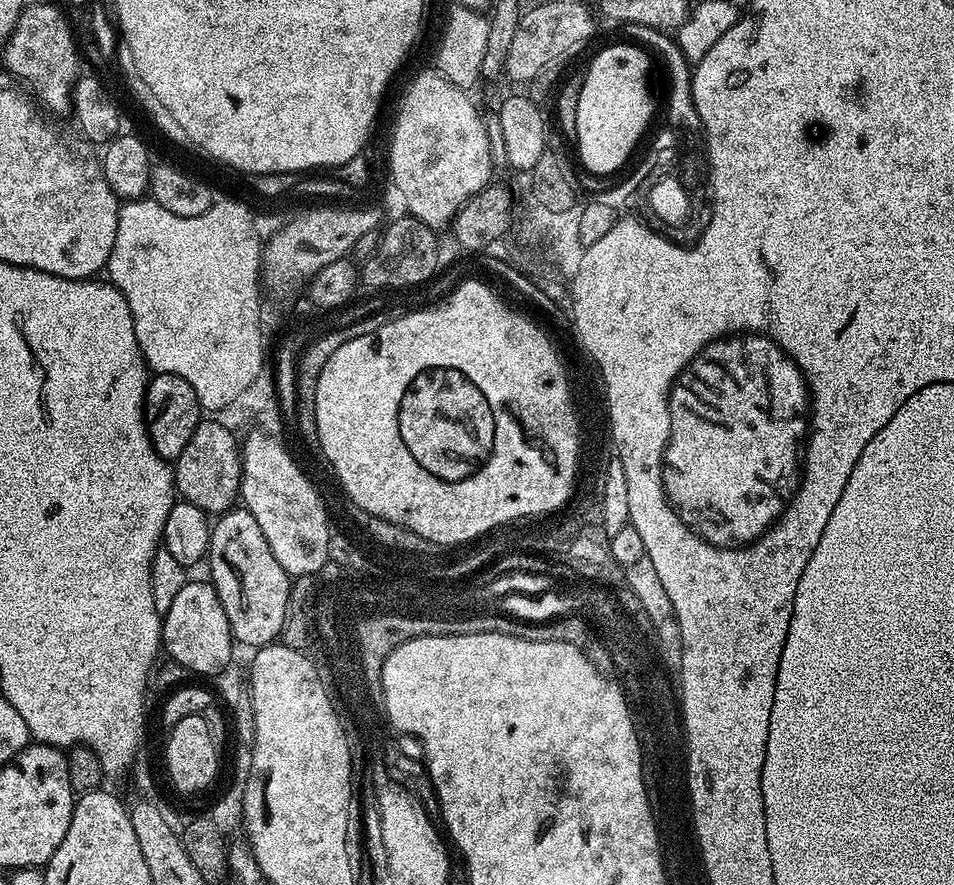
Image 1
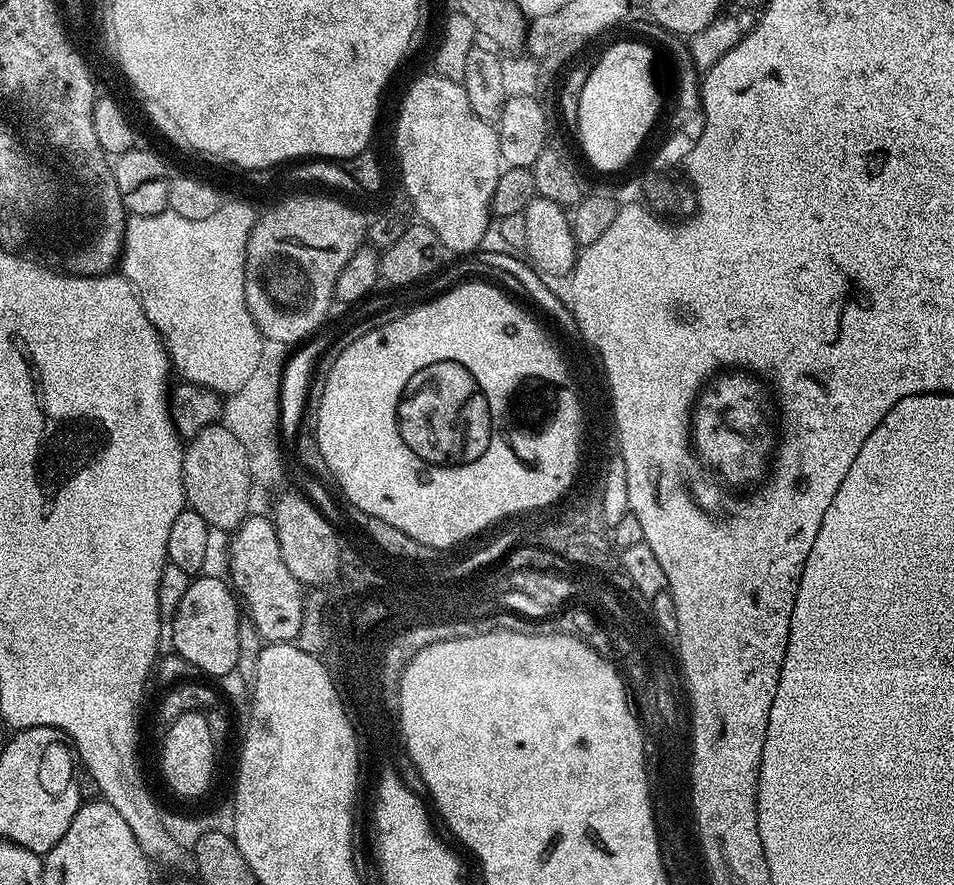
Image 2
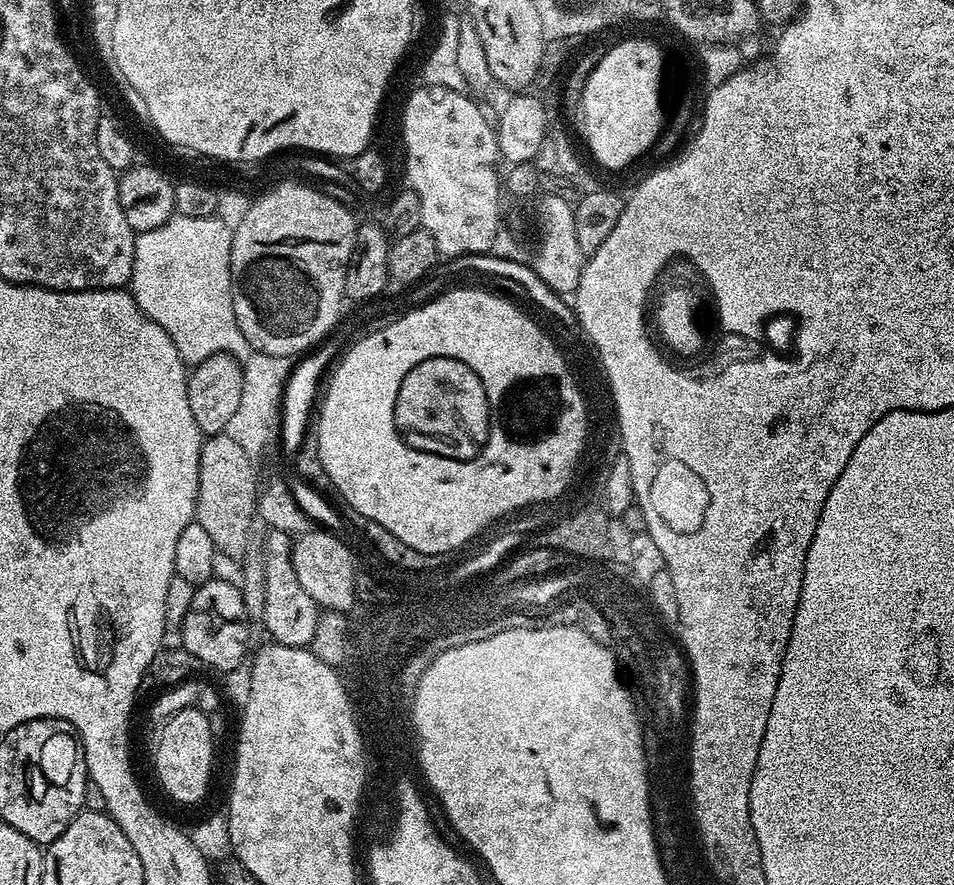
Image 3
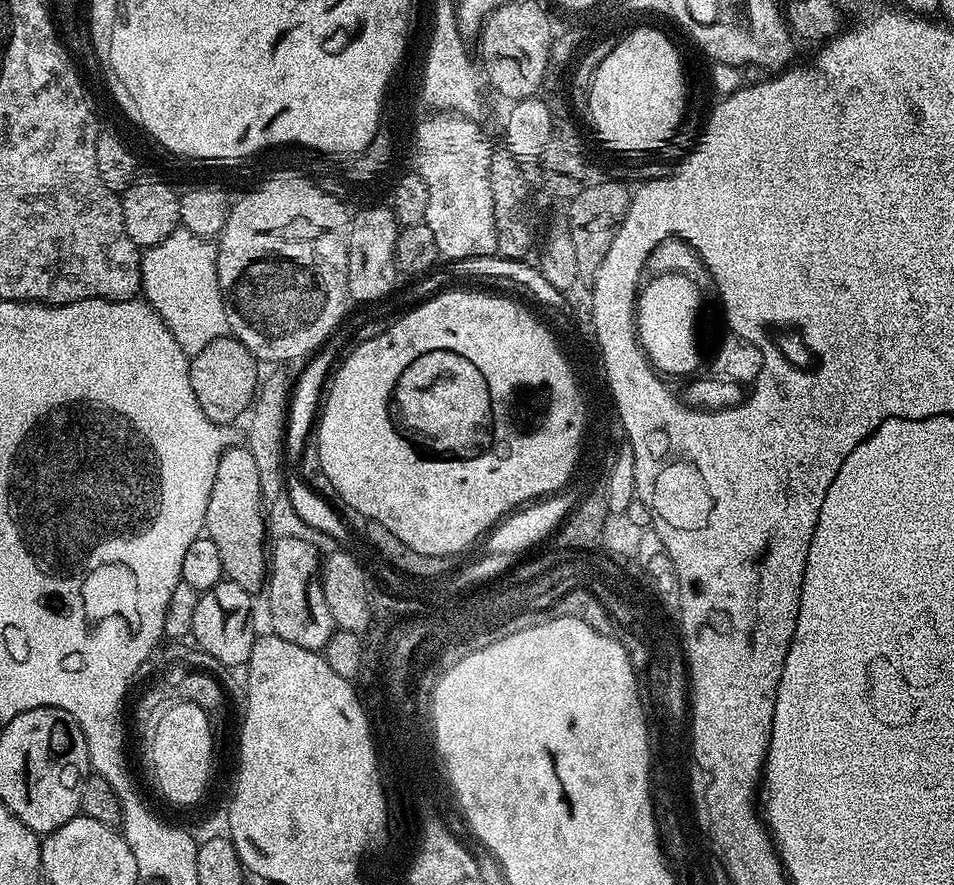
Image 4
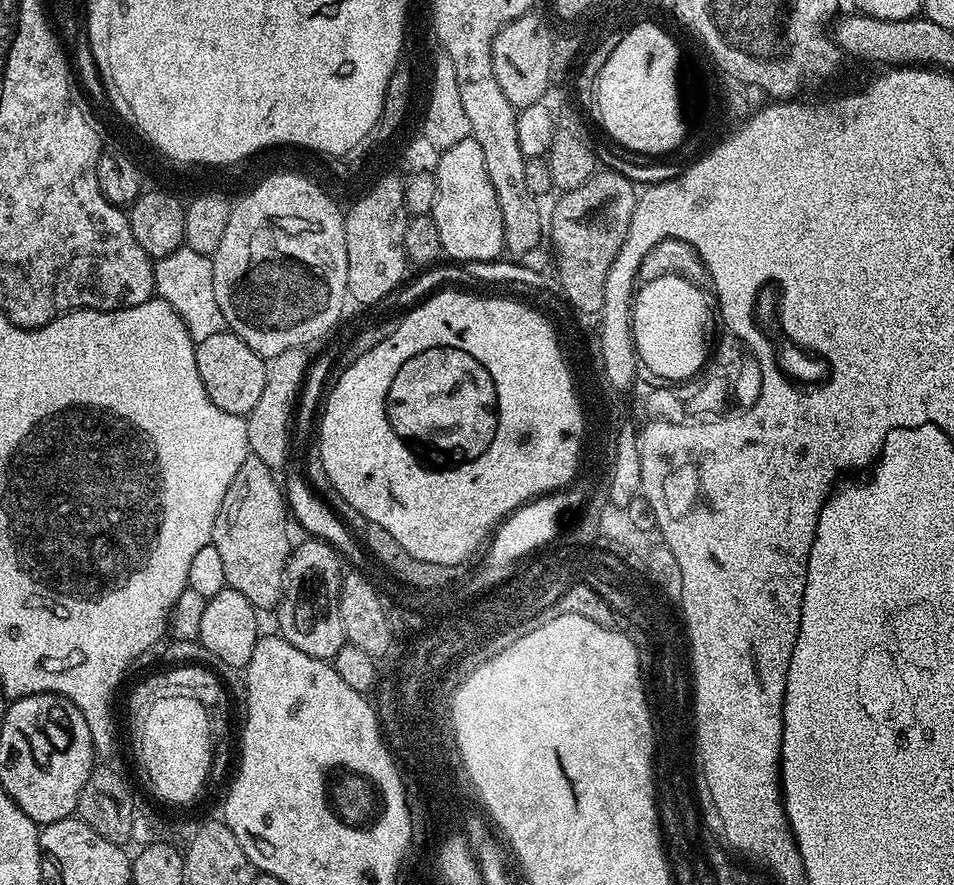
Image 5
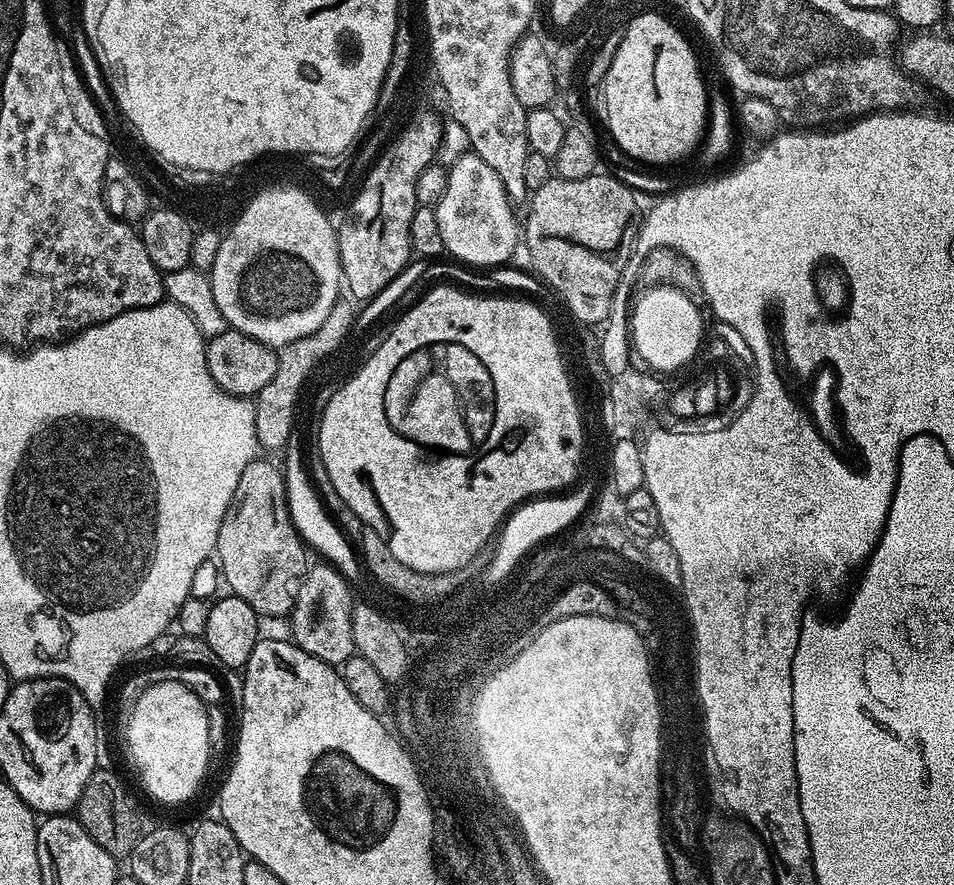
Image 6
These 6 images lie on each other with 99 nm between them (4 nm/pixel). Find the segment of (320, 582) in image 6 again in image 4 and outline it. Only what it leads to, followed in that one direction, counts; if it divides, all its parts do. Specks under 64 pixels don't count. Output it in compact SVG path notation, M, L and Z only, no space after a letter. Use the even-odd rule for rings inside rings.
M282 538L273 544L270 571L266 576L271 635L286 638L286 642L294 642L294 646L302 646L311 652L320 652L338 628L330 614L330 606L326 606L326 594L320 585L322 556L316 546L301 539Z

